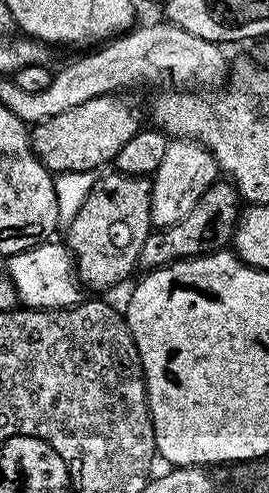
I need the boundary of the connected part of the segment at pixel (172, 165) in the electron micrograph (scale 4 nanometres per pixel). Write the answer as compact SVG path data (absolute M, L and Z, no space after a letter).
M189 140L171 141L168 152L164 152L164 160L160 168L152 175L150 184L150 220L155 227L165 228L176 224L176 220L184 220L188 212L204 196L204 192L219 177L218 161L211 156L205 146Z

